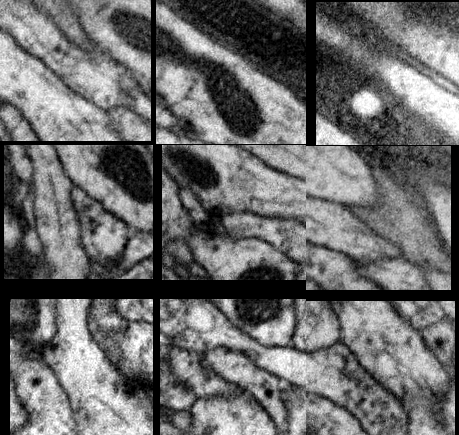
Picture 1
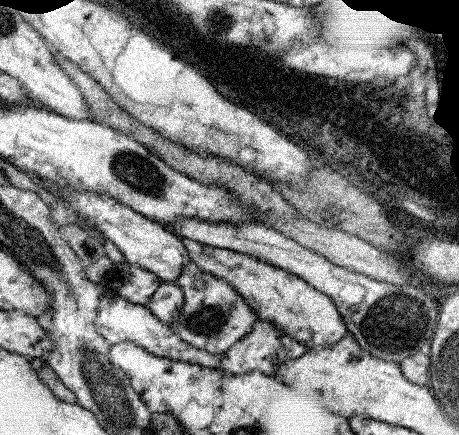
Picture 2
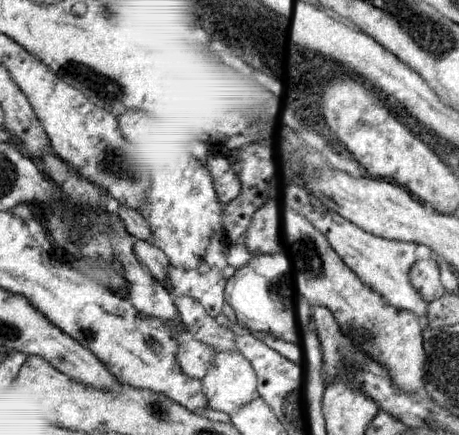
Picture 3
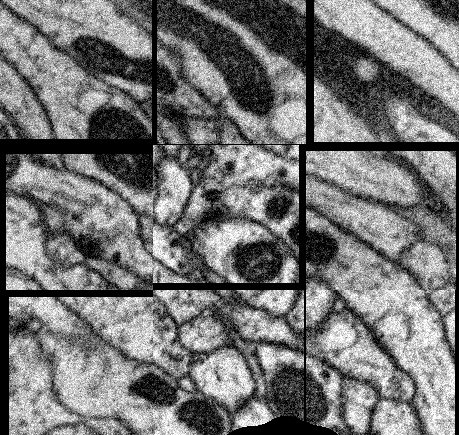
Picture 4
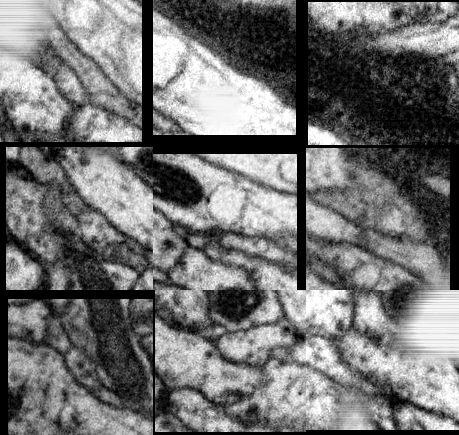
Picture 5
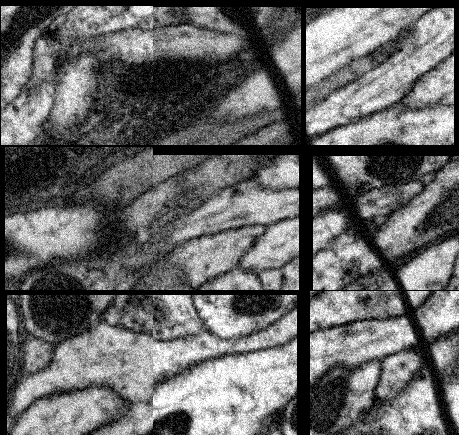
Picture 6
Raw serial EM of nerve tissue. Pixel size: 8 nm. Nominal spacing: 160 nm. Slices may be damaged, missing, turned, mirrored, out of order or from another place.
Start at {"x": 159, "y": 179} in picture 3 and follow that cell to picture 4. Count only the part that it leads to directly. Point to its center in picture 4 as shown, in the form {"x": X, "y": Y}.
{"x": 174, "y": 184}

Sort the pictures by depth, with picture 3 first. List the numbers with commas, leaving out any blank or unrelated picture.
3, 4, 1, 5, 2, 6

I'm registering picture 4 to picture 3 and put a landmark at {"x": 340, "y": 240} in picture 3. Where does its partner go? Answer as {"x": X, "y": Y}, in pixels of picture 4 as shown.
{"x": 355, "y": 220}

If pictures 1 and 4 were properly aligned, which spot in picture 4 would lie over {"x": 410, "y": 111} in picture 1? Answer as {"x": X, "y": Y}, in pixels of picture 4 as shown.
{"x": 410, "y": 80}

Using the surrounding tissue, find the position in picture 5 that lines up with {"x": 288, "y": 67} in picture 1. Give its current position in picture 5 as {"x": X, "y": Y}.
{"x": 274, "y": 58}

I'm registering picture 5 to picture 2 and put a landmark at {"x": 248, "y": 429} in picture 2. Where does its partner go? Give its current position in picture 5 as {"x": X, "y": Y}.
{"x": 271, "y": 408}

